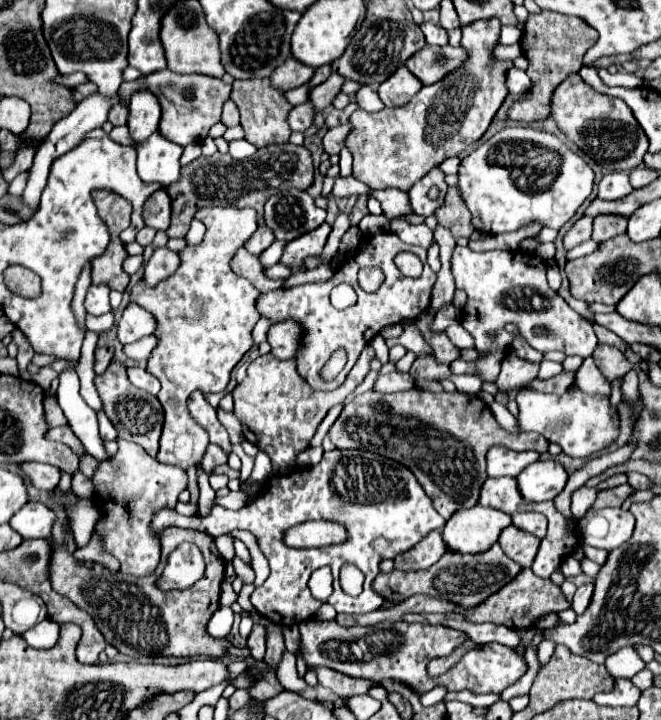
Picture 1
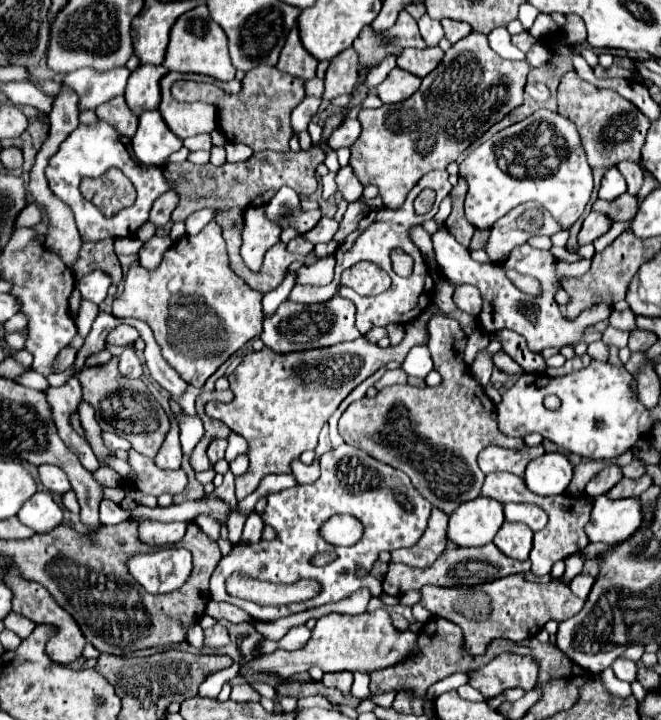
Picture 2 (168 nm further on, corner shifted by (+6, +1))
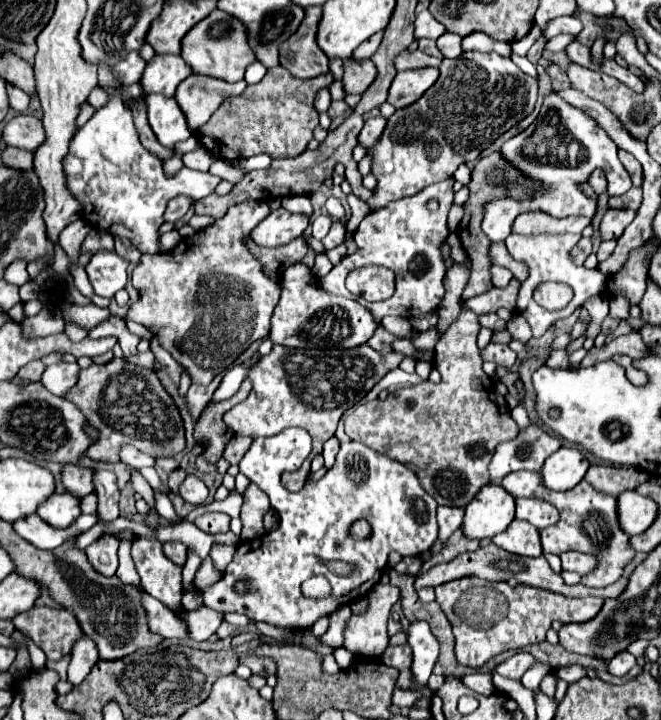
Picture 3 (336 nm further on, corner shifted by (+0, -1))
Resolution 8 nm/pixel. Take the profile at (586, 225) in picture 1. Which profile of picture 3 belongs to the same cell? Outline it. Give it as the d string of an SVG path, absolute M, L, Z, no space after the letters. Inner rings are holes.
M609 209L603 215L603 221L599 225L601 241L617 239L619 233L623 233L623 229L633 221L633 217L635 217L635 211L629 211L629 209Z

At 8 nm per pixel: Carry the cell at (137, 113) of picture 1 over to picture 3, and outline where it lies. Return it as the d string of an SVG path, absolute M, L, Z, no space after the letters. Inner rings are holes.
M155 55L141 77L141 87L145 95L159 93L163 97L173 97L177 85L191 75L191 69L187 63L183 63L177 55Z

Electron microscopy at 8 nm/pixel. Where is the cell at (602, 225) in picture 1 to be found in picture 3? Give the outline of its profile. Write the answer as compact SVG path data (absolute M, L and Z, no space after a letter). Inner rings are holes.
M631 187L625 195L621 197L609 197L609 207L611 209L639 209L641 205L641 189Z

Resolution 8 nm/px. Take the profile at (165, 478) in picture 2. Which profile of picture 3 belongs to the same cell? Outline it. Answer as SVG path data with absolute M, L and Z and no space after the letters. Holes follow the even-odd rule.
M187 475L185 481L179 485L179 495L193 505L201 505L207 499L207 487L197 475Z

